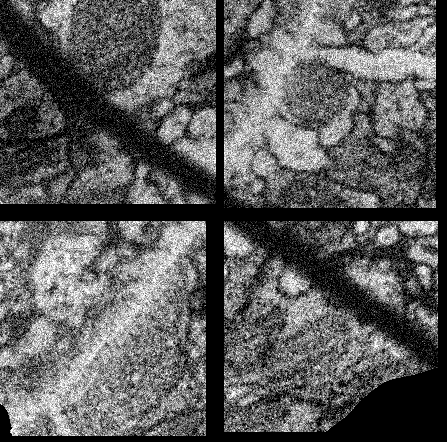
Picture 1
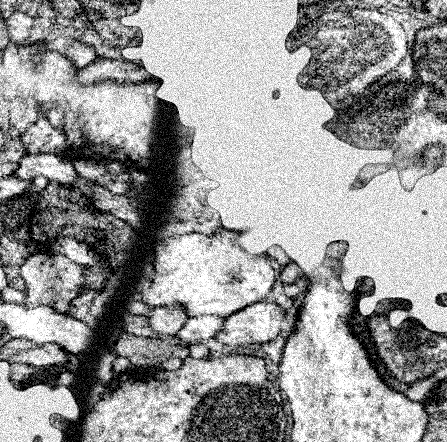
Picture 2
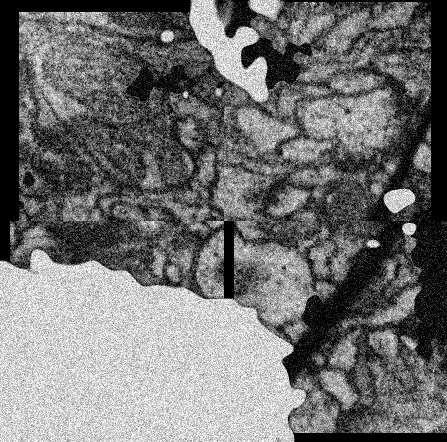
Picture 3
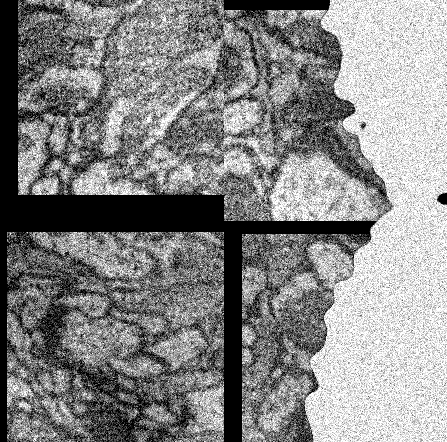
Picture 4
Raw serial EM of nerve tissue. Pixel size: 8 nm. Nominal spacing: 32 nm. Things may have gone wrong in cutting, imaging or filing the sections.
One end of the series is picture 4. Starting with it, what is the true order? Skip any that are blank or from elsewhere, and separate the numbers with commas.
4, 3, 1, 2

